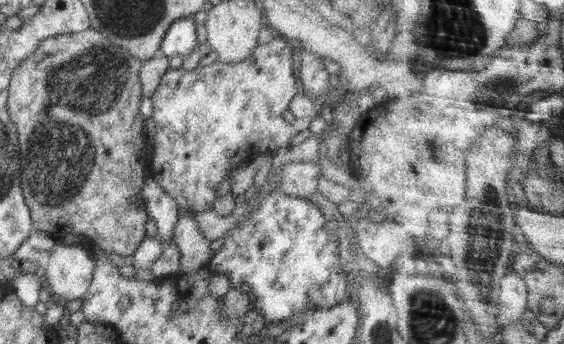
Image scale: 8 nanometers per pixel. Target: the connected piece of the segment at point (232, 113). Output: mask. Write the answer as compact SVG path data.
M277 37L267 44L258 44L241 62L224 63L217 59L209 65L198 65L192 71L169 67L161 77L159 86L150 95L153 101L151 118L156 124L150 173L151 179L162 185L164 192L179 204L180 216L195 217L199 211L214 209L218 187L234 168L288 145L296 135L289 113L290 100L300 93L294 76L297 70L292 62L295 48L297 44L293 41Z

